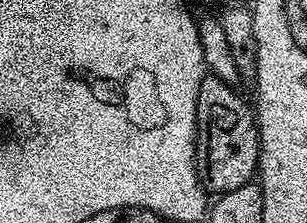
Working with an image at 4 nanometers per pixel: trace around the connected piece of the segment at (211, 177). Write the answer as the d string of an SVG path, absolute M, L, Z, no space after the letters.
M213 76L203 77L200 84L200 92L196 100L196 120L194 121L194 167L198 169L198 180L202 184L203 190L209 192L211 195L219 196L224 193L232 192L233 189L240 189L242 185L248 185L252 182L258 169L258 123L256 121L256 114L253 109L246 107L246 102L240 95L234 92L233 85L221 82L219 78Z

